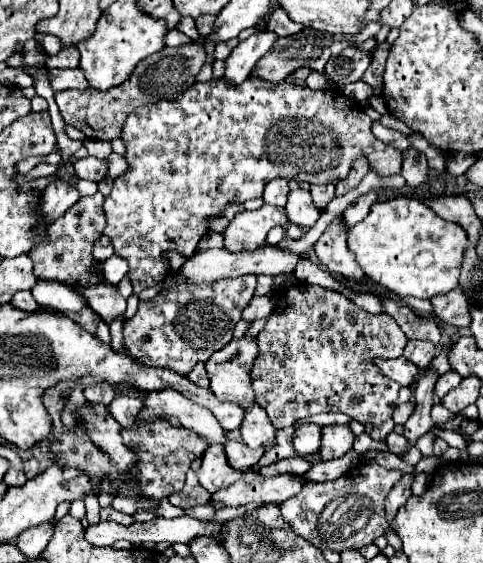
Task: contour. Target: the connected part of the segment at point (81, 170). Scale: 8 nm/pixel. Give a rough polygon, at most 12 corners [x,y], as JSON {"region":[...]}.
{"region":[[95,157],[75,161],[75,173],[87,181],[103,181],[107,161]]}

